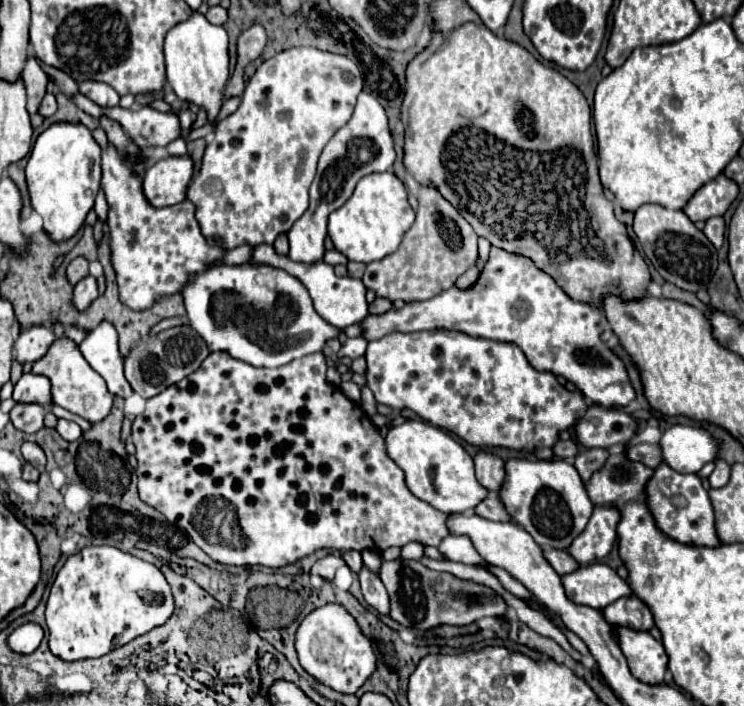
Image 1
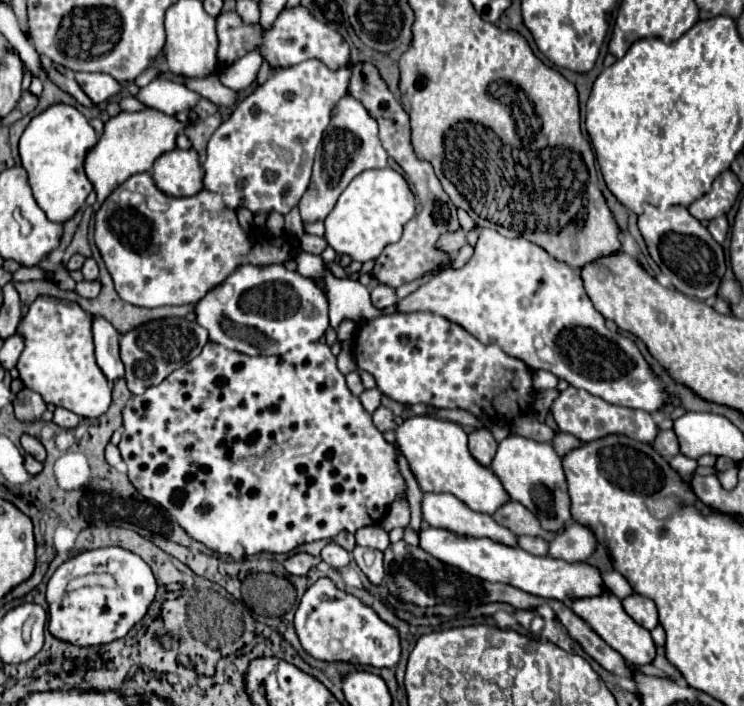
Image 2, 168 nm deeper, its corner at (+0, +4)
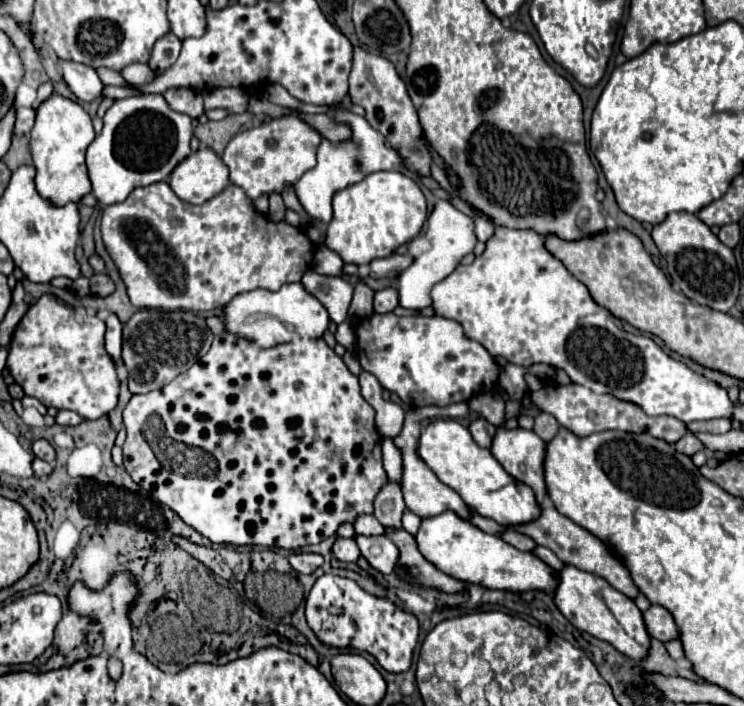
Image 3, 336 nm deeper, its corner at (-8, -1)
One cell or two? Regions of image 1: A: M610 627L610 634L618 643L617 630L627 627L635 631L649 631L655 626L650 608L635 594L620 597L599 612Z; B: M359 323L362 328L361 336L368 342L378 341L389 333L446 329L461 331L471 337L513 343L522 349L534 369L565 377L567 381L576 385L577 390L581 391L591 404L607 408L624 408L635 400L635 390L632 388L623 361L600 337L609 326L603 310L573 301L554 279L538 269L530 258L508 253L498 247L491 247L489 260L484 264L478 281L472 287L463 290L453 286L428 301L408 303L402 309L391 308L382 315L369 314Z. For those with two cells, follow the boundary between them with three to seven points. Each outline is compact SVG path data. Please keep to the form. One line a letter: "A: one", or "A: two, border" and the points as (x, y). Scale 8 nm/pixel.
A: one
B: one

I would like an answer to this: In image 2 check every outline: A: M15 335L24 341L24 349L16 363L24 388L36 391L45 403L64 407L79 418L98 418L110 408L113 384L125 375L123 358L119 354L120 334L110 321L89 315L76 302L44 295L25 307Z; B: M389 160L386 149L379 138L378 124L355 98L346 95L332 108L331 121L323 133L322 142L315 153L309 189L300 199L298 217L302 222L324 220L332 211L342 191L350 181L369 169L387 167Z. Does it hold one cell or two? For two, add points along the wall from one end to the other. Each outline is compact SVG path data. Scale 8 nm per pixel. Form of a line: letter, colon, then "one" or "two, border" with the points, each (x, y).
A: two, border (93, 316), (91, 331), (95, 362), (112, 384)
B: one

